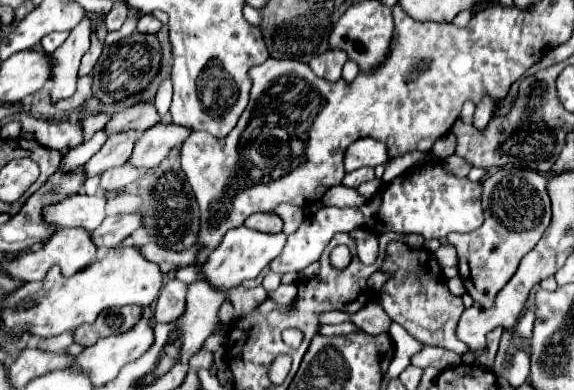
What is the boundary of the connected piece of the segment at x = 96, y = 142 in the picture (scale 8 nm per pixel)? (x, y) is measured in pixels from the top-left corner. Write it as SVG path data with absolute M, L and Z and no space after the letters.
M106 129L96 131L96 133L92 135L92 139L90 139L90 141L86 141L86 143L78 145L76 149L68 151L68 153L62 157L60 169L62 169L64 173L68 173L68 171L76 169L78 165L84 165L84 163L94 155L94 153L98 153L98 151L100 151L100 147L104 145L104 141L106 141L106 139L108 139Z

